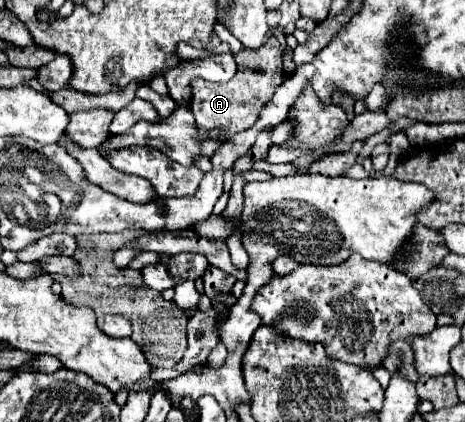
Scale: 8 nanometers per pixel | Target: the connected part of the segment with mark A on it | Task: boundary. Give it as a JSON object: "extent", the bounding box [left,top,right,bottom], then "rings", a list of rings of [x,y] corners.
{"extent":[192,37,282,137],"rings":[[[270,37],[260,49],[238,53],[238,71],[228,83],[206,83],[196,79],[192,83],[192,113],[200,133],[212,137],[228,137],[244,131],[256,123],[262,107],[272,99],[274,91],[282,85],[282,47],[276,37]]]}

